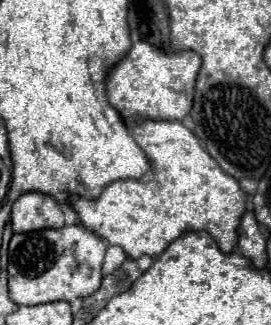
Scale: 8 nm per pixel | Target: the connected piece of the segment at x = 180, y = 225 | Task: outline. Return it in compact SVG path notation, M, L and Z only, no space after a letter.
M137 120L131 126L131 134L137 144L145 150L151 162L153 176L151 180L117 180L109 184L99 200L85 200L85 198L71 198L73 210L79 214L81 224L93 230L111 246L121 246L125 254L133 260L147 254L151 258L159 256L175 238L179 238L185 230L205 230L213 236L219 244L221 252L231 254L237 246L239 234L237 228L241 218L247 210L247 194L241 190L239 182L225 174L219 164L201 148L199 140L191 130L187 130L181 122L155 122L155 120Z

